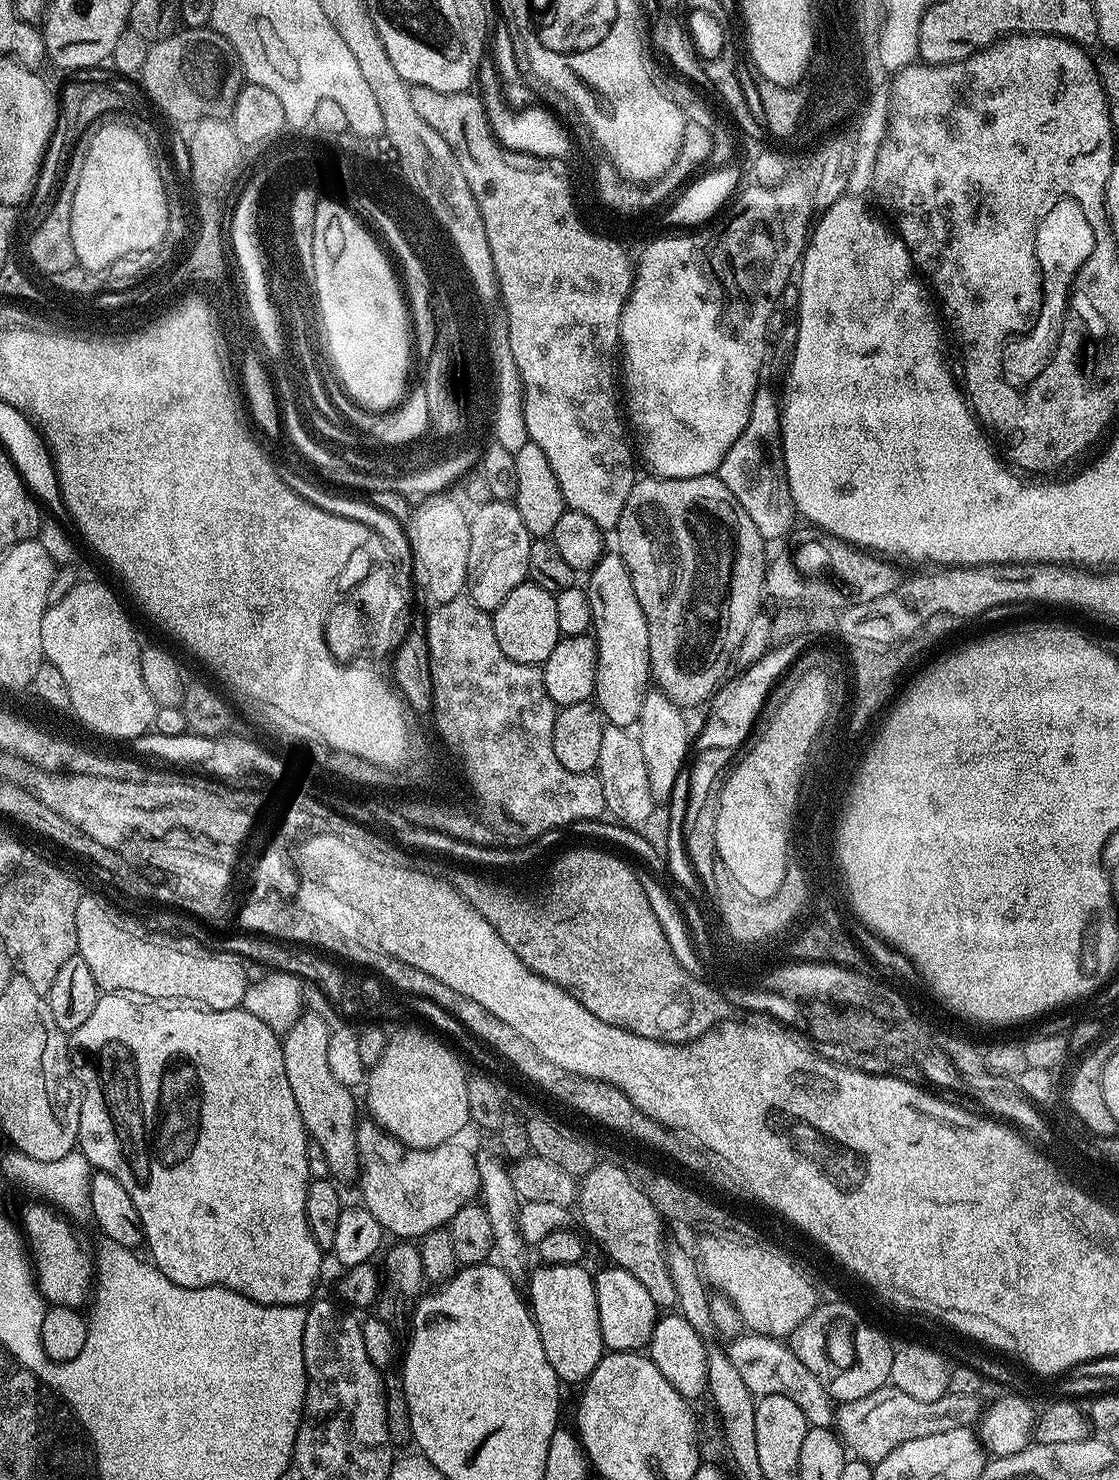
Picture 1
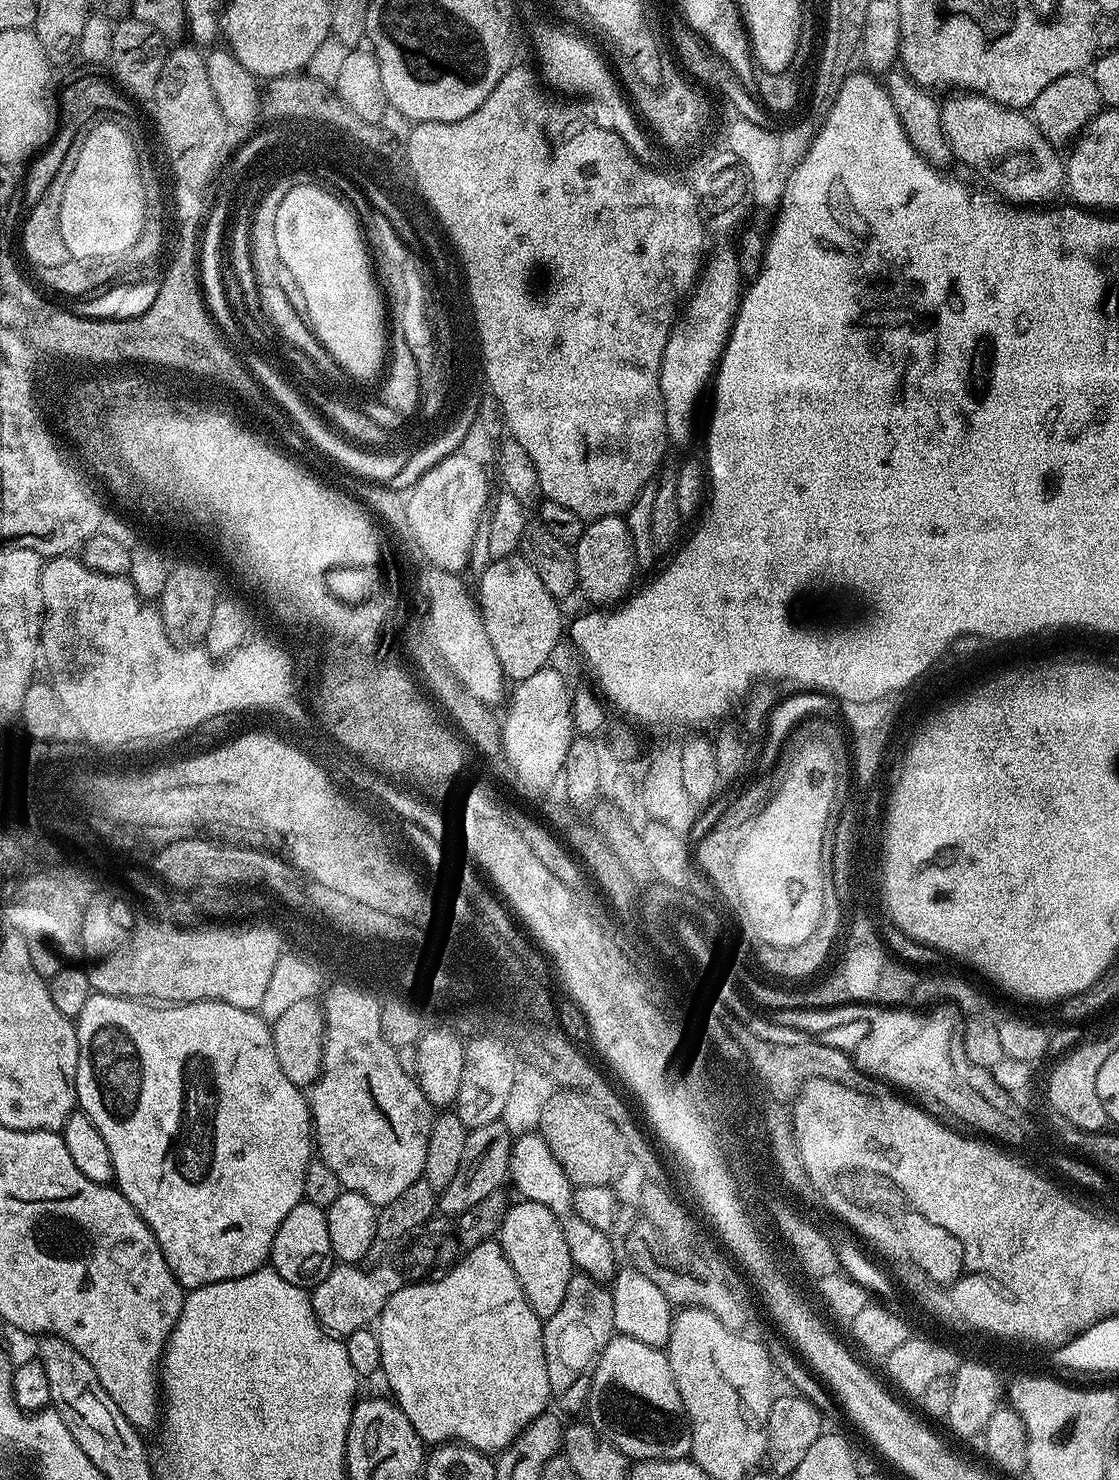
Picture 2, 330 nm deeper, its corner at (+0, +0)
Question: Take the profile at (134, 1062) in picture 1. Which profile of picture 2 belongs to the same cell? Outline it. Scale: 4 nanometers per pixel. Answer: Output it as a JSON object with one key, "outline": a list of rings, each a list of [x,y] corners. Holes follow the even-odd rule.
{"outline":[[[94,994],[82,1006],[82,1014],[75,1017],[78,1038],[78,1066],[76,1067],[76,1102],[98,1126],[98,1134],[110,1149],[114,1162],[114,1184],[134,1206],[134,1210],[150,1226],[170,1270],[186,1290],[242,1278],[265,1267],[272,1254],[274,1234],[294,1206],[304,1200],[304,1175],[309,1160],[314,1156],[314,1125],[309,1101],[301,1085],[290,1082],[278,1066],[274,1054],[270,1024],[255,1011],[247,1012],[238,1006],[223,1004],[221,1000],[195,1000],[192,1004],[157,1006],[152,1002],[134,1000],[126,996]]]}

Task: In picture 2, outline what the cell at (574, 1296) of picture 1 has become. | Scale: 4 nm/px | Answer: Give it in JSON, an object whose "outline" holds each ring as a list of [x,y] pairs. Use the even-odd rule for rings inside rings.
{"outline":[[[521,1199],[519,1203],[513,1203],[504,1215],[498,1243],[526,1294],[526,1302],[530,1302],[536,1316],[547,1318],[562,1306],[566,1286],[570,1286],[570,1278],[574,1275],[574,1265],[558,1218],[554,1218],[546,1206],[533,1200]]]}

